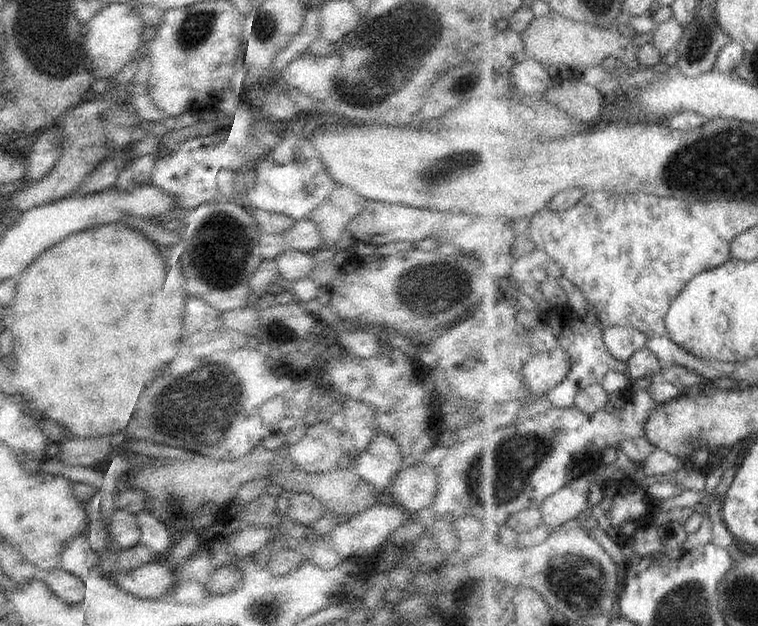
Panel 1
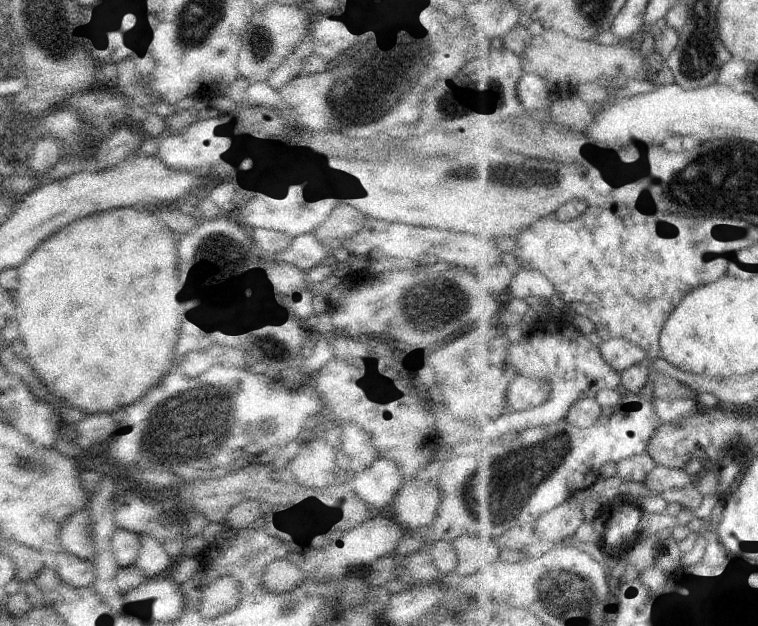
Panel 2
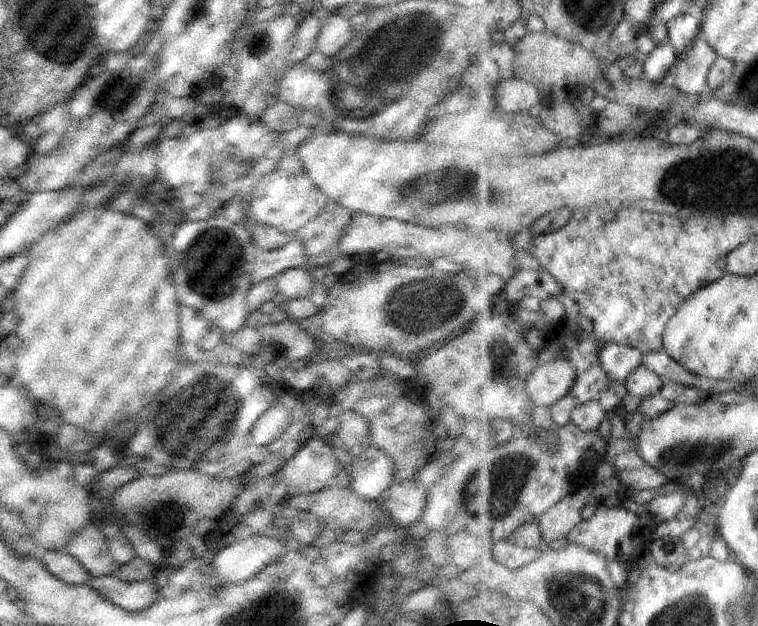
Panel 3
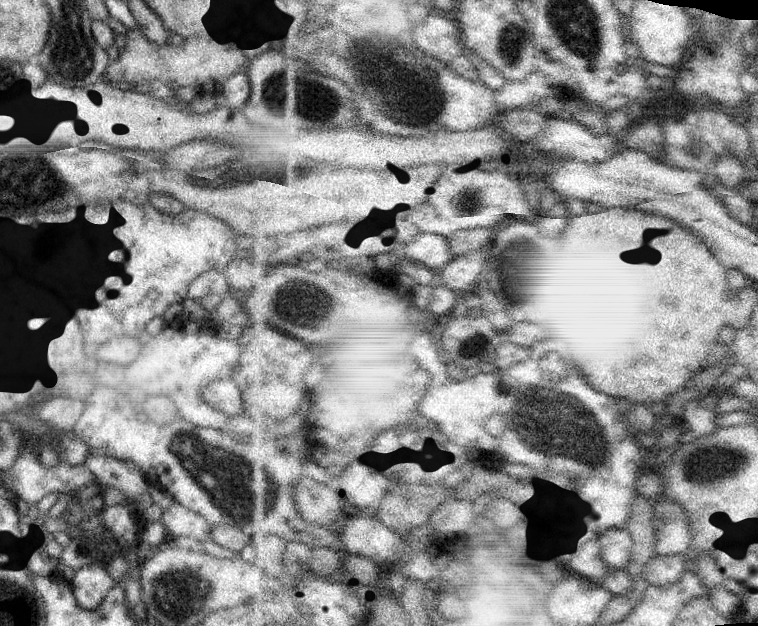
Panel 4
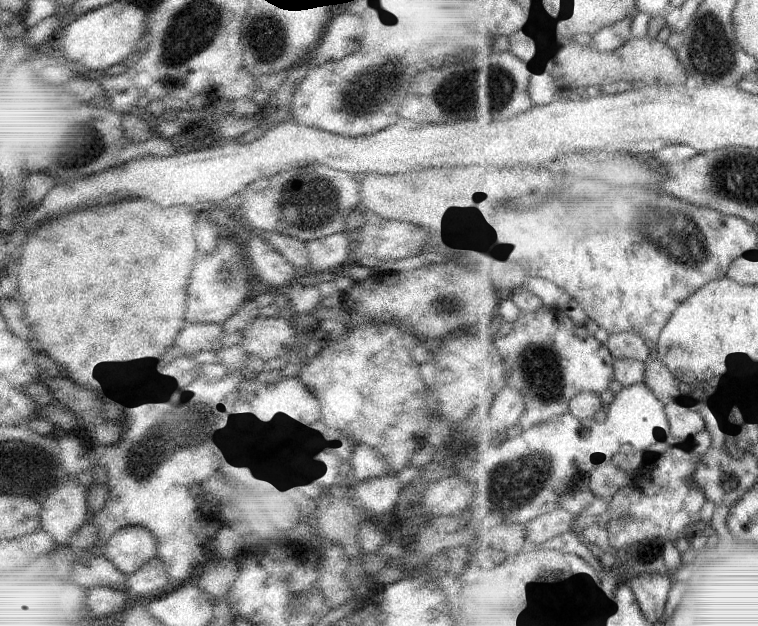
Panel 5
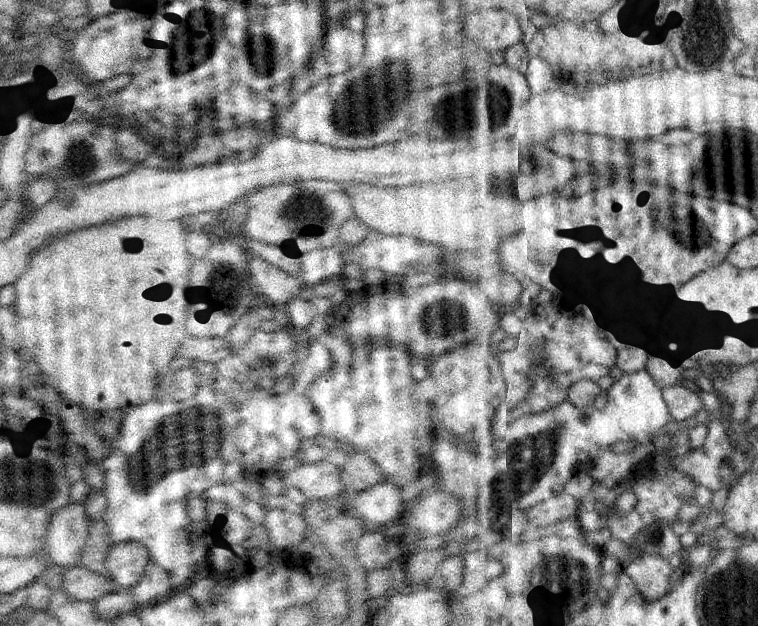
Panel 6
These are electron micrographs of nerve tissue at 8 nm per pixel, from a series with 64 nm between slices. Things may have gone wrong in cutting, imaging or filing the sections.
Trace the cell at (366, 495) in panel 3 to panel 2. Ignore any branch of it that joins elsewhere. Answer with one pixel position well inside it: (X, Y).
(378, 485)

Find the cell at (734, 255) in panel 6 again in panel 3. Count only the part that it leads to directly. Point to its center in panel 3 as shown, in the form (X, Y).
(747, 260)

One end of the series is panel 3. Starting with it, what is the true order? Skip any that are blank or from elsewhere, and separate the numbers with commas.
3, 1, 2, 4, 6, 5

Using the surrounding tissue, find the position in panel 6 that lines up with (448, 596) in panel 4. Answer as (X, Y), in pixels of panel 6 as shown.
(294, 611)

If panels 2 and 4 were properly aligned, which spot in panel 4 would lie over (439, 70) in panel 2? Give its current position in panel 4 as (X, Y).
(333, 71)

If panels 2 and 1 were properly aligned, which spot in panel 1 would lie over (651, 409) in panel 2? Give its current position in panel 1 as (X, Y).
(655, 393)

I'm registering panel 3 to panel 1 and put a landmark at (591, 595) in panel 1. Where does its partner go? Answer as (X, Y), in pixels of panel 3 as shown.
(587, 611)

